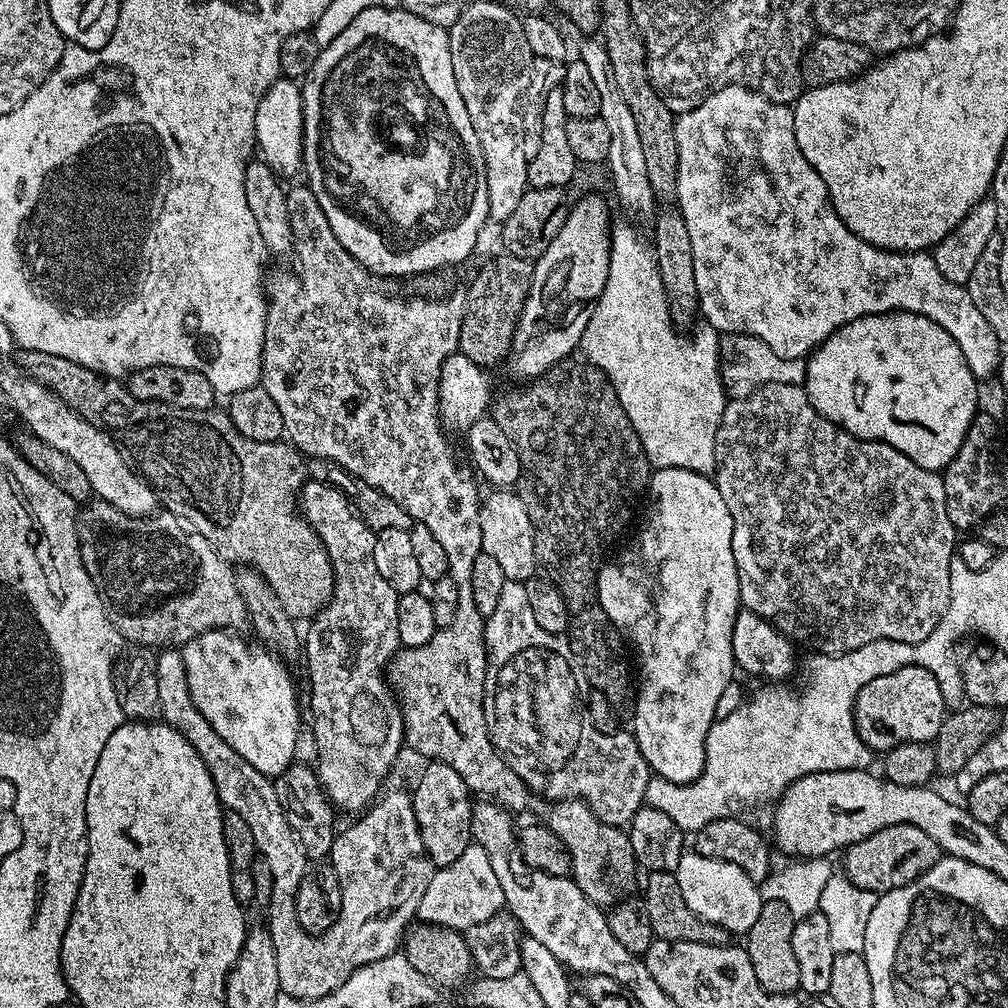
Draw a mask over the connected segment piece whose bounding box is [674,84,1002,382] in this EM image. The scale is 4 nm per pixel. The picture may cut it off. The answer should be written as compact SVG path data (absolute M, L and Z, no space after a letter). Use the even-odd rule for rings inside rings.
M731 84L722 90L713 92L704 97L702 103L694 106L689 112L681 112L676 116L676 137L678 138L678 186L676 187L675 207L680 209L682 218L686 222L686 230L690 234L690 250L694 252L694 286L698 301L698 312L706 319L707 327L715 328L717 333L743 332L746 336L762 338L774 354L782 354L782 358L804 360L809 354L815 352L816 347L822 343L836 329L854 324L859 316L877 316L883 312L913 312L922 318L930 318L930 322L938 322L954 342L958 342L958 350L966 358L966 366L976 375L977 381L995 377L996 368L1000 365L1002 355L1002 341L994 329L986 323L986 317L974 306L967 287L947 280L938 270L934 258L927 251L923 252L887 252L884 248L874 246L858 234L854 234L838 218L828 198L828 191L822 178L806 162L802 150L798 146L798 138L794 134L793 109L787 104L776 104L772 100L760 95L753 88L743 88L741 84Z

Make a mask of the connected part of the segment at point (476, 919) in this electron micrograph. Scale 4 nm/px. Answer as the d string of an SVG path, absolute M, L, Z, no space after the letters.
M471 843L462 855L450 866L436 868L430 878L430 886L426 886L426 894L422 894L422 902L416 911L417 917L425 924L437 924L439 928L465 930L476 923L486 922L492 915L505 907L504 891L498 882L498 874L490 866L490 858L486 850L478 843Z

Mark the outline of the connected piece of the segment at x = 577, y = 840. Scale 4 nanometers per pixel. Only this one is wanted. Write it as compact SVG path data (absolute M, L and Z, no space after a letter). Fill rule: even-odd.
M557 800L549 808L552 809L546 817L548 829L558 834L558 838L566 846L572 863L570 876L576 881L582 894L586 894L590 902L601 906L621 903L622 898L628 896L632 879L638 873L629 833L623 827L602 822L583 800Z

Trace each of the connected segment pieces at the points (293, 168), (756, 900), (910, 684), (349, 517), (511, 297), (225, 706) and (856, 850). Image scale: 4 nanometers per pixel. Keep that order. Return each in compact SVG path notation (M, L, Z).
M276 79L266 90L264 97L258 102L258 110L256 111L256 147L264 163L269 164L277 176L287 178L287 176L292 176L295 172L299 173L301 171L304 162L304 94L301 85L295 79Z
M688 850L683 853L675 873L678 890L682 890L682 898L686 898L686 906L690 906L694 914L712 925L722 926L729 934L747 934L750 926L754 926L758 910L762 910L765 901L760 896L759 887L742 866Z
M911 664L905 668L896 668L890 674L876 676L872 682L862 686L853 702L852 713L856 719L856 733L860 735L864 745L871 748L873 753L885 754L902 743L935 741L946 715L946 705L938 686L938 678L934 678L934 674L930 674L925 665Z
M309 479L298 493L298 511L320 535L336 575L336 589L328 607L319 613L315 621L316 632L310 633L308 638L306 636L302 644L303 659L308 659L308 680L312 683L312 716L316 719L312 732L316 735L316 748L320 751L320 757L314 761L316 777L325 795L339 811L341 808L344 812L360 814L377 799L381 791L380 779L399 758L400 748L405 747L404 715L400 713L399 699L390 690L385 672L388 663L402 648L398 638L398 594L390 582L378 574L378 566L374 566L376 533L366 526L352 501L340 491L323 480Z
M499 254L480 268L464 296L464 317L460 331L458 351L470 362L481 366L496 364L507 357L512 347L512 332L524 309L528 291L534 279L533 265L529 261Z
M217 630L196 636L182 646L184 665L186 666L186 682L190 686L190 698L194 698L194 706L202 710L202 718L218 730L219 736L254 770L266 777L275 778L287 770L293 763L296 743L300 740L300 700L296 697L296 684L288 673L289 665L279 656L268 651L263 646L256 649L248 648L242 637L228 630Z
M895 824L878 830L878 834L870 834L870 838L862 838L862 842L851 844L843 856L843 875L854 882L854 886L883 894L913 884L922 873L940 861L942 853L938 842L934 842L926 830L918 830L918 826L909 824Z

